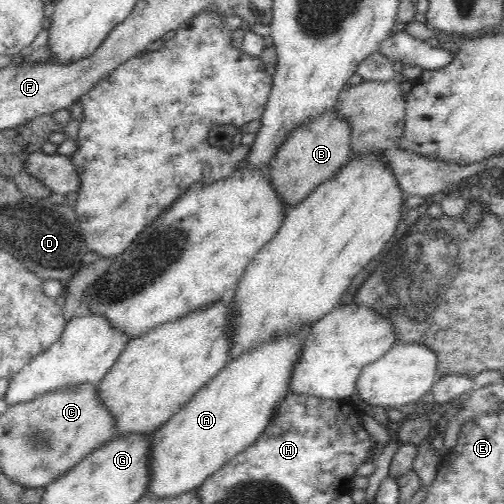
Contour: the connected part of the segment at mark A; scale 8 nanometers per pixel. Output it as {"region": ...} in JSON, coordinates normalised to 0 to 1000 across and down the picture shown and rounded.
{"region":[[[617,649],[579,663],[575,671],[536,675],[470,712],[450,720],[429,746],[423,746],[347,825],[337,827],[317,849],[298,863],[298,909],[294,938],[298,956],[290,978],[294,986],[335,990],[361,978],[393,970],[421,940],[437,933],[474,897],[504,881],[544,827],[556,798],[571,782],[571,750],[583,718],[595,706],[595,692]]]}

